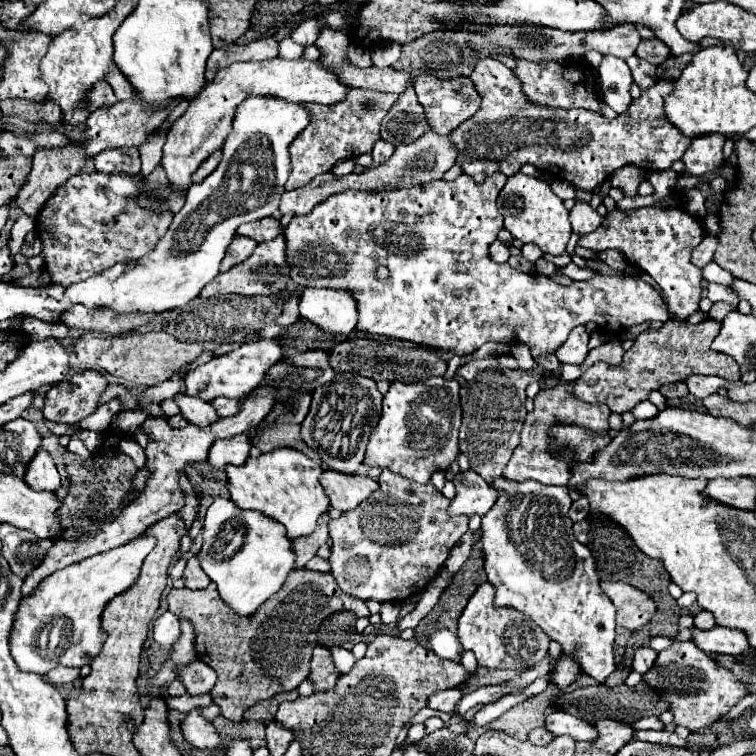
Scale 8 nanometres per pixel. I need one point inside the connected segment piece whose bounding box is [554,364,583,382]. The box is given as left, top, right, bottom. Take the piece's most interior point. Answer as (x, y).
(570, 372)

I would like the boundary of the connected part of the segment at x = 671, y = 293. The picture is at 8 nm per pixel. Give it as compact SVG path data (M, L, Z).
M648 206L636 210L614 208L604 216L604 224L582 236L578 246L592 248L596 252L618 250L628 262L636 264L640 270L648 272L658 288L664 292L664 304L670 320L686 320L696 312L702 298L702 268L692 264L694 248L704 240L704 228L700 218L686 212L684 206Z

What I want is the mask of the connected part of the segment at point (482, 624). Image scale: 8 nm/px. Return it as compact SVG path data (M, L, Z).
M484 582L470 596L462 616L458 618L458 638L466 650L472 650L478 658L478 666L486 668L506 668L518 670L522 666L534 666L542 662L548 654L550 636L536 626L526 614L520 614L514 608L498 608L494 604L494 586Z

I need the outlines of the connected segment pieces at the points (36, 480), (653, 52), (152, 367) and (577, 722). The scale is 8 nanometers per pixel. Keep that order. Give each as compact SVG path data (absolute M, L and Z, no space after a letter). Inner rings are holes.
M40 448L36 452L36 456L32 458L32 462L26 468L26 476L24 476L26 484L36 486L36 490L56 490L60 486L60 474L56 470L54 458L50 456L50 452L46 452L44 448Z
M652 38L652 40L642 40L640 42L640 46L636 48L636 56L650 62L650 64L660 66L670 56L670 50L658 38Z
M146 332L116 338L98 338L94 334L86 334L76 342L74 350L78 354L78 360L90 368L104 370L112 376L124 378L130 384L158 386L170 380L184 364L192 364L202 354L202 344L180 342L168 332Z
M560 710L548 714L546 728L554 736L566 734L566 736L570 736L574 740L594 740L598 736L592 724L588 724L588 722L572 716L572 714L568 714L568 712L560 712Z

